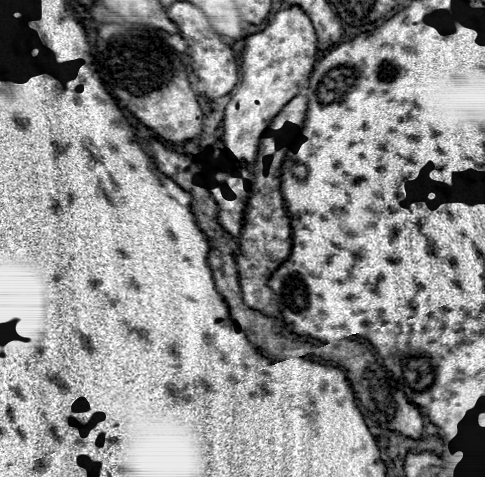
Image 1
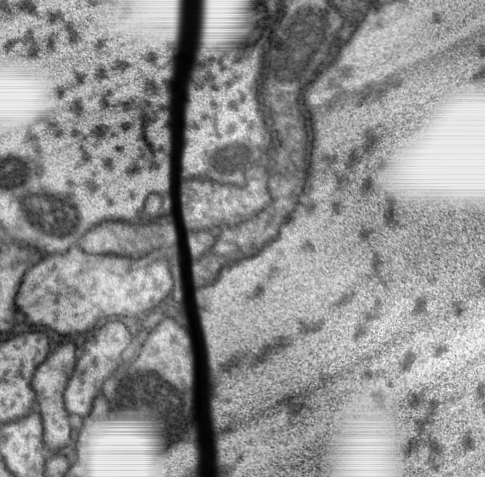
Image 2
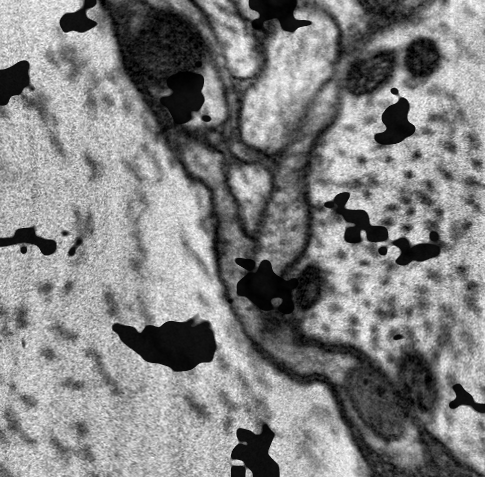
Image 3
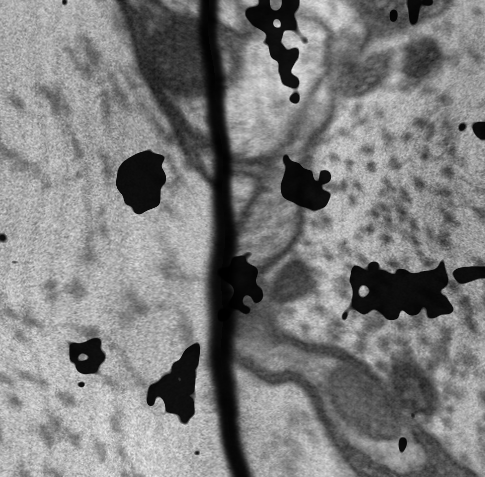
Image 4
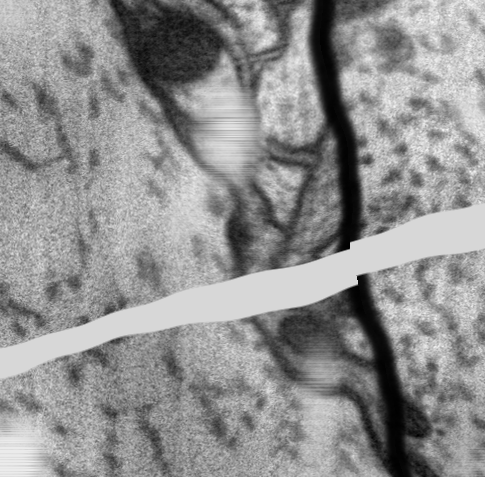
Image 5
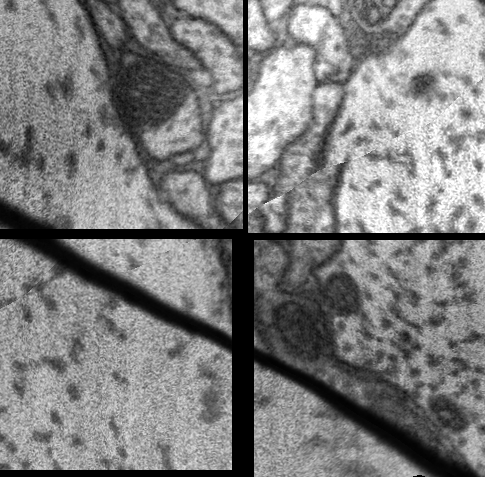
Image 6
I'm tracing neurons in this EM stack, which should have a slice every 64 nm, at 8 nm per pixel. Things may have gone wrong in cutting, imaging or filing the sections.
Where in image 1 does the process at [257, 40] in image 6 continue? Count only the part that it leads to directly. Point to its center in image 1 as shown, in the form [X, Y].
[217, 3]

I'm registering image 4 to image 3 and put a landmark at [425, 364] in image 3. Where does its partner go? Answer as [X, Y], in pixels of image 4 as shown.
[418, 371]

